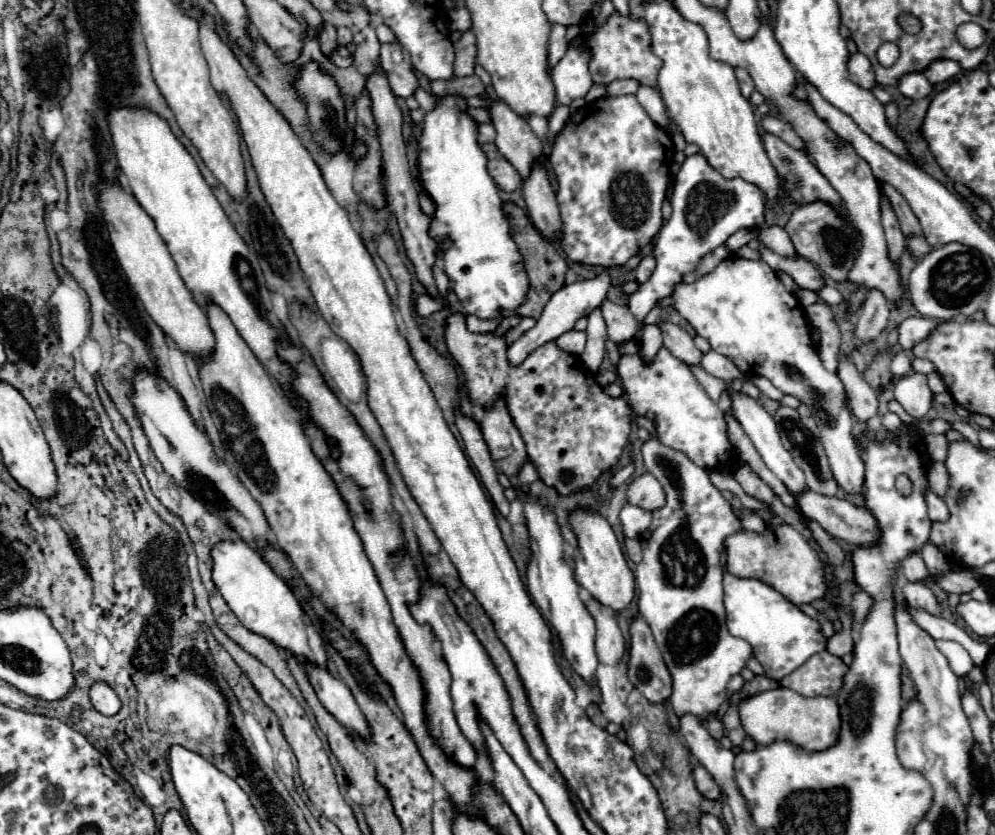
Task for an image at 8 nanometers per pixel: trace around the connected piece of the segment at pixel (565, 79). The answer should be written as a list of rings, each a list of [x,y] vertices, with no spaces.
[[[574,39],[562,61],[552,69],[552,83],[560,105],[570,105],[574,99],[582,99],[590,91],[592,77],[588,71],[588,57],[582,39]]]

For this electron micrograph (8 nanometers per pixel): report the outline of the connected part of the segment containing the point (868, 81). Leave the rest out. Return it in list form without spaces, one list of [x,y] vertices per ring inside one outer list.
[[[852,53],[848,57],[848,73],[850,73],[850,79],[864,89],[872,89],[876,85],[872,65],[870,65],[868,57],[862,53]]]

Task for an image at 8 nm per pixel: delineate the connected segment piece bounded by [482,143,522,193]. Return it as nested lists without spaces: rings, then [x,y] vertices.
[[[484,143],[482,145],[482,151],[486,153],[488,157],[488,173],[490,177],[496,181],[496,185],[506,191],[506,193],[512,193],[520,187],[522,183],[522,177],[518,175],[518,171],[498,153],[496,145],[494,143]]]

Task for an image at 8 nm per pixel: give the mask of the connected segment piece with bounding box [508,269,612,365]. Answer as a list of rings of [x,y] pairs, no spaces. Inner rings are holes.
[[[604,269],[602,273],[598,273],[596,277],[592,279],[586,279],[586,281],[576,281],[572,285],[564,285],[560,291],[556,291],[552,295],[552,299],[548,301],[548,305],[544,307],[542,311],[542,317],[536,321],[536,325],[526,331],[510,349],[508,349],[508,361],[510,365],[520,365],[532,351],[536,351],[536,347],[542,347],[544,343],[548,341],[554,341],[556,337],[560,337],[562,333],[570,331],[574,327],[574,323],[580,319],[580,317],[586,317],[590,315],[596,307],[602,305],[602,301],[606,299],[606,293],[610,289],[610,273]]]

